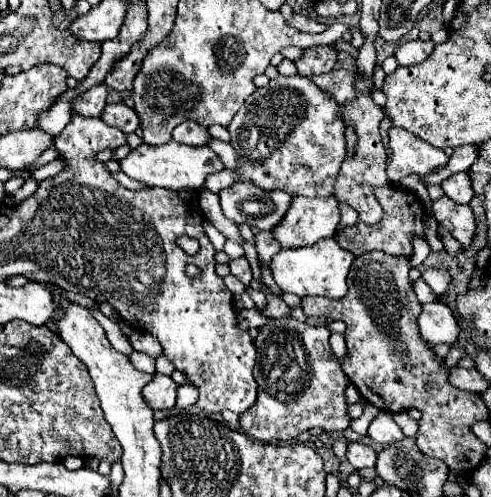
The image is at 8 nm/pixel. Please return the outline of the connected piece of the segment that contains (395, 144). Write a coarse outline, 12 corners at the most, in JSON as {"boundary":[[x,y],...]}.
{"boundary":[[391,128],[389,182],[427,176],[449,162],[443,150]]}

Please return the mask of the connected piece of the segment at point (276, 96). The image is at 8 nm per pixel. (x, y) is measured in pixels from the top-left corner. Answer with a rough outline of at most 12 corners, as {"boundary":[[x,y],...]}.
{"boundary":[[305,76],[257,88],[229,124],[241,180],[333,196],[341,104]]}

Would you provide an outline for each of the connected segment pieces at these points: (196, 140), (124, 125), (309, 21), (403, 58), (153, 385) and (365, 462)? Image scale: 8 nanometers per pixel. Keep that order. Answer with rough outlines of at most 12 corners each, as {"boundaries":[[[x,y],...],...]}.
{"boundaries":[[[187,120],[173,130],[173,140],[205,146],[211,134]],[[123,102],[107,104],[101,120],[123,134],[135,132],[137,114]],[[293,14],[287,24],[299,32],[323,32],[325,24],[305,14]],[[433,40],[403,42],[395,50],[399,66],[429,58]],[[155,374],[143,388],[153,410],[173,408],[179,384]],[[363,442],[347,446],[347,460],[357,470],[373,468],[377,452]]]}

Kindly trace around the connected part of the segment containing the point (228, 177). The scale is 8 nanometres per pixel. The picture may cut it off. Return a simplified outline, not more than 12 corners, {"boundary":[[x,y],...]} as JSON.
{"boundary":[[233,170],[209,176],[203,188],[217,194],[239,182]]}

